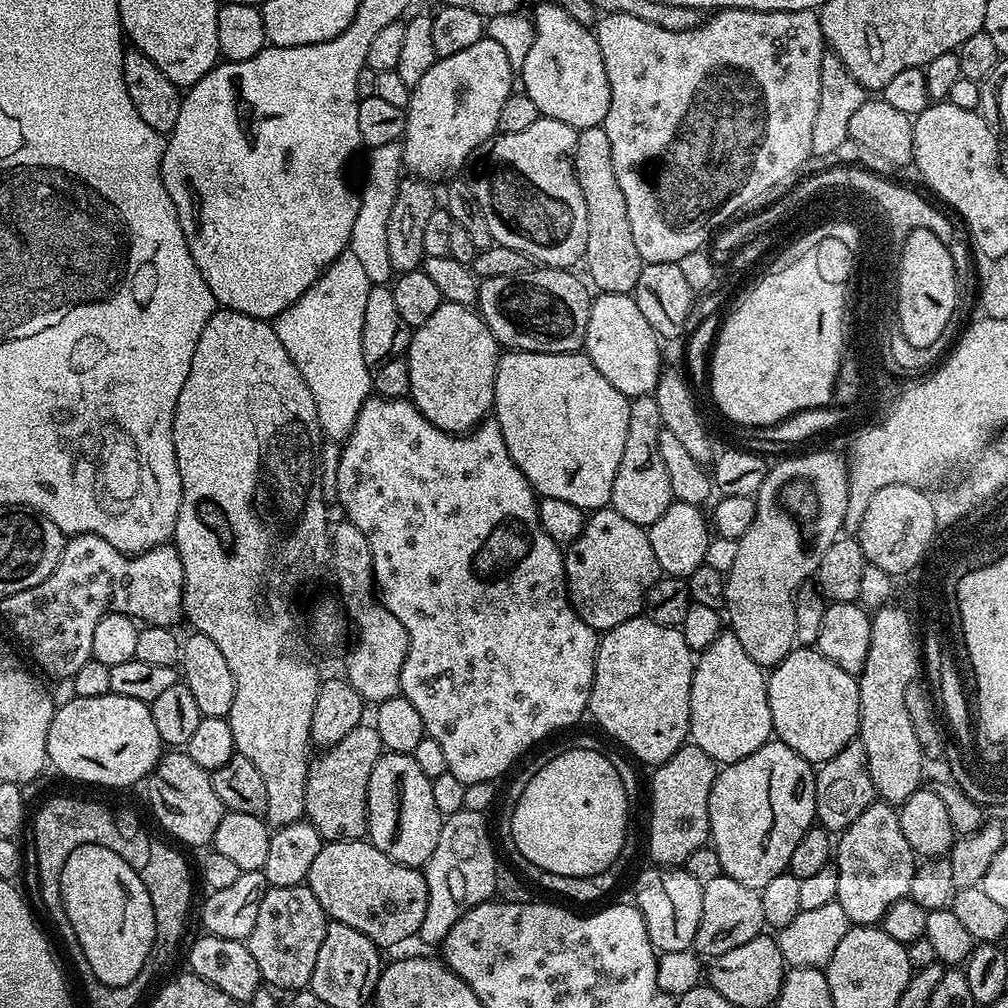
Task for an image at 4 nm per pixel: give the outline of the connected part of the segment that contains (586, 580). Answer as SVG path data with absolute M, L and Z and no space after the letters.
M611 506L607 508L597 508L584 521L584 529L582 534L573 544L567 545L564 552L564 581L568 583L568 597L574 606L574 610L582 618L582 622L586 622L586 626L590 626L598 634L609 632L614 626L622 626L622 622L632 620L634 617L641 615L644 610L644 599L650 590L652 583L658 578L658 569L656 559L654 558L654 549L650 546L650 538L646 531L645 525L630 522L630 518L622 518L622 514L618 514Z

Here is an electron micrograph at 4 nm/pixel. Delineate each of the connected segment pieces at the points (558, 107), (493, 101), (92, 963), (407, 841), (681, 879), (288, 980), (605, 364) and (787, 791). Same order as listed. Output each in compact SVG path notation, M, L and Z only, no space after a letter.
M556 2L538 5L534 23L534 42L518 73L519 79L524 79L524 95L530 98L530 102L534 102L534 106L538 106L541 117L566 122L566 126L577 130L601 127L606 118L606 110L610 110L610 82L606 78L606 66L602 62L602 50L598 50L595 31L587 24L574 22L574 18L570 18L570 14L566 14L566 10Z
M487 38L474 42L474 46L466 46L466 50L458 50L458 54L450 54L436 59L434 66L422 74L422 82L411 85L412 97L406 109L407 120L402 137L404 150L404 168L413 177L425 182L437 182L443 176L451 177L464 163L469 163L476 149L497 135L498 113L506 98L514 91L514 73L510 66L510 58L498 42Z
M80 848L80 852L76 852L72 860L68 860L68 868L64 868L64 900L68 900L68 916L72 916L72 929L78 938L78 948L84 955L83 963L90 966L90 970L100 984L123 983L126 978L133 976L134 970L143 970L149 963L148 955L154 952L156 923L152 917L152 908L148 908L148 896L144 896L144 888L140 888L140 880L136 880L136 876L132 876L132 872L128 872L128 868L124 868L124 865L120 864L120 860L116 860L116 856L112 856L112 852L104 852L104 848Z
M385 751L370 770L368 783L368 830L367 839L375 848L382 850L394 862L405 864L408 868L420 868L427 864L434 854L434 846L438 846L438 834L442 830L445 817L441 816L438 805L434 802L432 782L418 767L418 762L407 752Z
M648 866L636 880L634 903L646 922L650 942L661 953L692 948L698 924L702 922L703 884L694 882L680 866Z
M307 883L269 887L262 898L262 906L258 906L254 930L250 930L246 941L250 954L254 954L254 962L258 962L261 981L265 985L273 984L268 985L273 989L285 988L288 994L307 989L311 985L314 962L318 962L318 949L322 946L322 938L326 938L329 923Z
M600 292L592 301L590 322L586 322L586 338L583 351L590 362L623 396L651 396L662 371L660 364L661 337L646 322L642 310L638 310L635 295L627 292Z
M770 740L756 752L717 771L708 799L710 810L710 844L722 861L725 876L742 882L742 886L761 889L778 874L789 871L788 863L803 835L816 820L816 773L808 760L777 740Z

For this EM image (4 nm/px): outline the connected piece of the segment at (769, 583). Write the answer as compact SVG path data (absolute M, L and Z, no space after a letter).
M808 452L805 456L792 456L789 460L784 460L781 464L773 463L768 469L766 478L762 486L756 491L754 497L754 511L752 513L752 525L746 534L736 541L738 554L734 557L734 566L724 576L724 607L726 620L730 623L732 631L742 644L746 654L757 663L757 666L763 670L771 670L776 667L782 658L790 655L793 648L797 647L796 642L796 592L806 583L809 578L815 577L818 570L818 562L822 562L822 554L830 550L830 546L841 535L844 528L844 519L846 518L846 504L848 502L848 460L840 457L836 452Z

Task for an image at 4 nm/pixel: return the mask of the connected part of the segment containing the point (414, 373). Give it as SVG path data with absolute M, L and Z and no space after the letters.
M440 303L438 310L411 333L408 341L406 359L410 370L410 399L417 412L444 432L471 432L493 411L496 363L501 355L494 334L479 311L467 304Z

